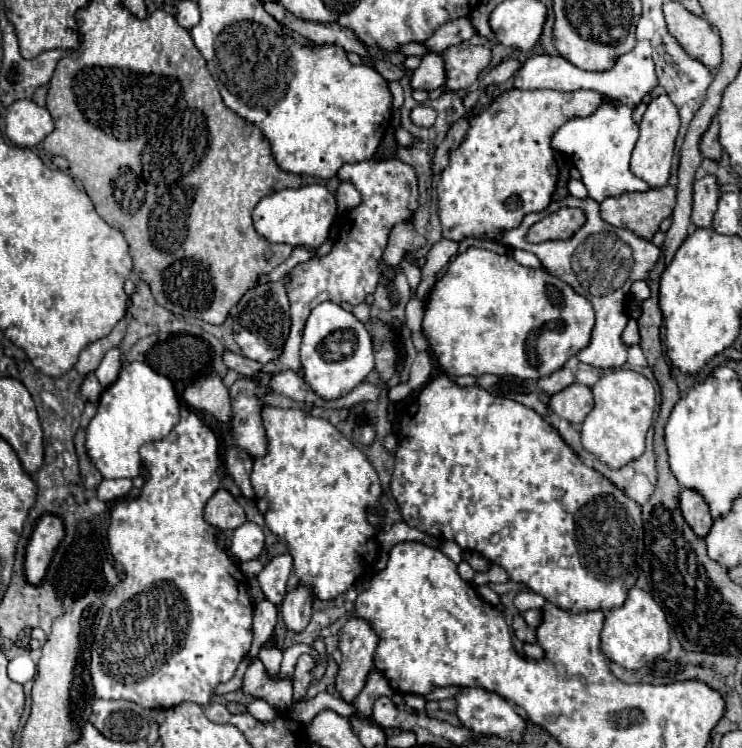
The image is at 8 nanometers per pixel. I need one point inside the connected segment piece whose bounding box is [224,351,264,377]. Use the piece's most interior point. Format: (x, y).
(237, 363)

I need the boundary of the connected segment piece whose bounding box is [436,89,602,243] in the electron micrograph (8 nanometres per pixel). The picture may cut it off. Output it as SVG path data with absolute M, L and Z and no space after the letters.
M510 89L492 101L480 115L470 121L466 139L458 149L450 153L450 163L440 175L438 191L438 215L442 221L444 237L462 241L466 237L486 237L496 243L502 241L502 233L518 227L522 215L542 211L552 201L558 171L554 163L554 149L550 145L554 131L570 117L586 117L586 111L594 111L602 97L594 91L552 91L552 89Z

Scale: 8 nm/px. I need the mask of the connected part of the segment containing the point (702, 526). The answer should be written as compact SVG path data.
M684 489L680 493L680 509L682 509L686 523L692 527L692 531L698 537L706 537L712 527L712 517L710 517L710 509L706 501L702 499L702 495L698 495L696 491Z

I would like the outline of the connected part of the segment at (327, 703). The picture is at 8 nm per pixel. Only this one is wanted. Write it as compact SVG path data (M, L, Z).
M320 693L320 695L316 695L316 697L312 697L312 699L304 699L304 701L300 701L300 703L294 703L294 705L290 707L290 715L292 715L296 721L308 725L308 723L312 721L312 717L318 715L320 711L324 711L324 709L332 709L332 711L336 711L336 713L342 715L342 717L352 717L352 715L356 713L356 711L354 711L354 705L342 701L340 697L334 697L334 695L330 695L330 693Z

